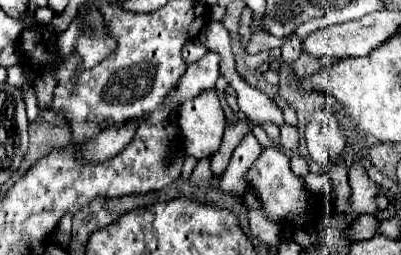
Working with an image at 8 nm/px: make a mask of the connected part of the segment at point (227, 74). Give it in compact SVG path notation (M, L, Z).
M222 60L222 70L220 70L222 78L226 78L226 82L236 90L238 96L238 106L240 110L246 114L248 120L256 122L256 124L264 124L264 122L274 122L278 126L284 124L284 116L282 110L274 104L272 98L268 98L262 90L250 86L248 82L244 82L240 78L240 74L236 72L236 64Z

